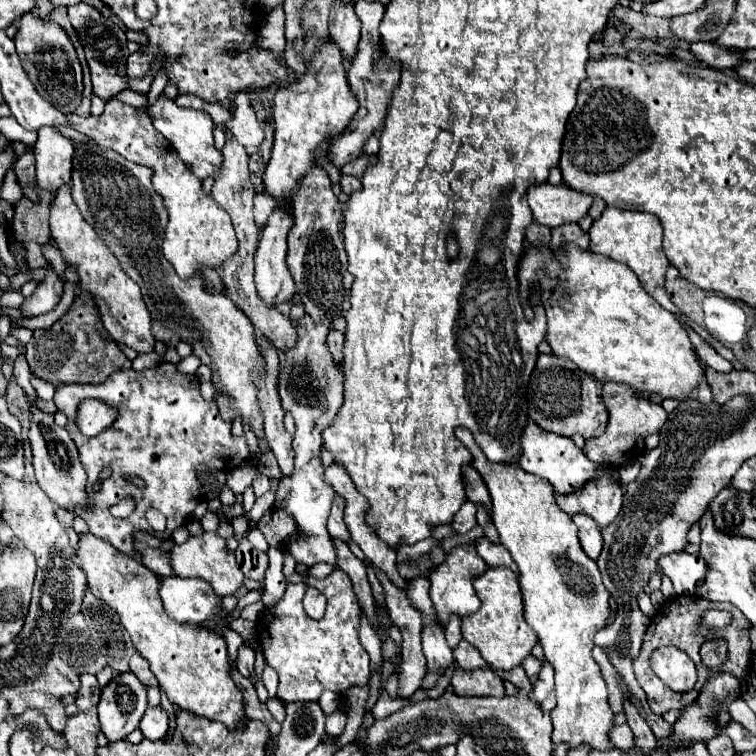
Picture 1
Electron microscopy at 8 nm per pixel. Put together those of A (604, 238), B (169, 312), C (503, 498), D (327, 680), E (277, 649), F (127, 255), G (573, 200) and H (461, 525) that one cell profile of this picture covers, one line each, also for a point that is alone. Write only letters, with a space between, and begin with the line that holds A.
A
B F
C
D E
G
H

